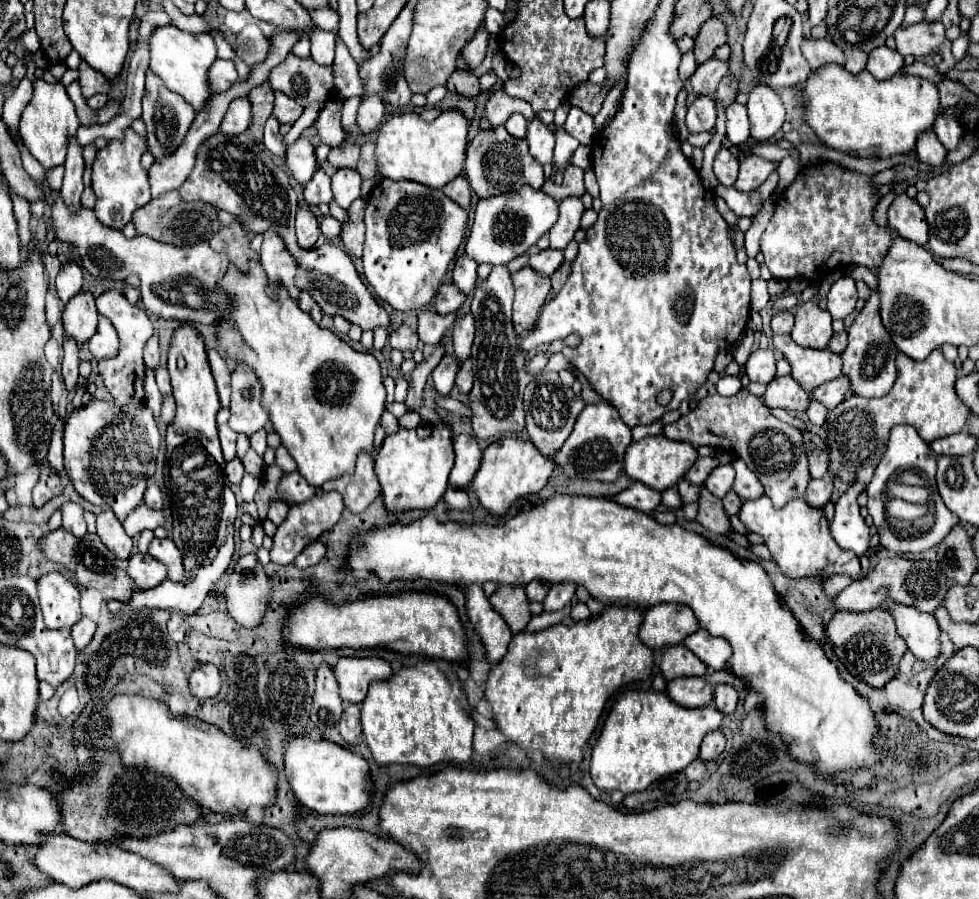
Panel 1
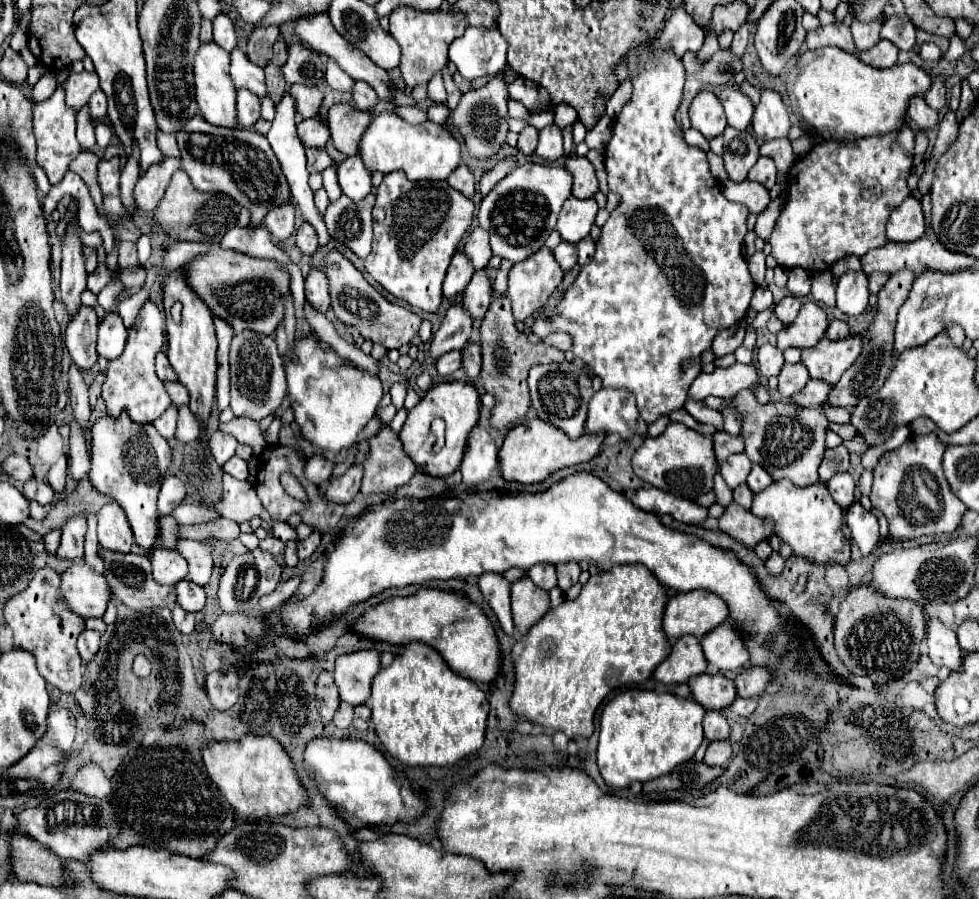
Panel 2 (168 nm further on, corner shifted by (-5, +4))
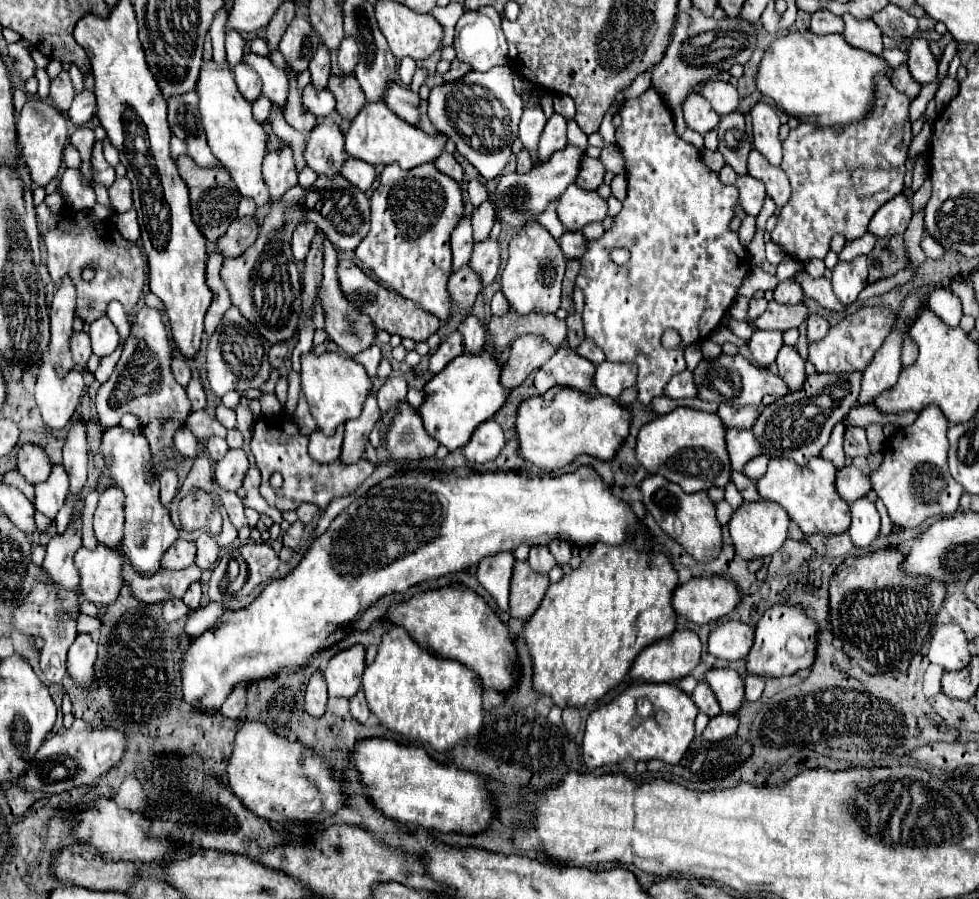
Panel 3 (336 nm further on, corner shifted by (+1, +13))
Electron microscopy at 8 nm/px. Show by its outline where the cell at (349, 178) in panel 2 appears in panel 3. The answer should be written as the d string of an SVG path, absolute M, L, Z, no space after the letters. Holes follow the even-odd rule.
M350 157L350 159L344 163L340 175L346 177L346 179L348 179L354 187L358 187L360 191L368 191L368 189L372 187L374 179L376 179L374 167L372 167L370 163L366 163L366 161L358 161L358 159L354 159L354 157Z

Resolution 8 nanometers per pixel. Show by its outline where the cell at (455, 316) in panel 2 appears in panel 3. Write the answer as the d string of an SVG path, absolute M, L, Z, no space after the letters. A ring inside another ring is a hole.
M464 265L462 269L452 273L448 281L448 291L452 295L454 305L458 305L460 309L470 309L478 293L482 291L482 281L478 281L478 273L474 273L474 269Z

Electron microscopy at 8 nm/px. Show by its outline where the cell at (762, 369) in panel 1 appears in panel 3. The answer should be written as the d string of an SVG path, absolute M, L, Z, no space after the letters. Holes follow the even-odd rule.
M754 331L748 343L754 361L762 367L768 367L770 363L776 361L776 355L782 345L784 345L782 331Z

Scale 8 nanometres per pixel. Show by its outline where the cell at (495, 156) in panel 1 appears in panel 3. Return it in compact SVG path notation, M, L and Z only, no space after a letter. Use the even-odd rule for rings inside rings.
M470 181L470 185L468 185L468 197L470 197L472 205L478 207L478 205L482 205L488 199L488 193L486 193L484 185L480 185L478 181Z

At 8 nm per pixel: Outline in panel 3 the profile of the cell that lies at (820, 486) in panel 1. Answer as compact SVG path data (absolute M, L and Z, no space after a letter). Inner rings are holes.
M850 465L850 467L842 467L838 471L836 489L848 503L854 503L856 499L864 497L872 489L872 485L870 485L870 479L862 471L858 471L854 465Z

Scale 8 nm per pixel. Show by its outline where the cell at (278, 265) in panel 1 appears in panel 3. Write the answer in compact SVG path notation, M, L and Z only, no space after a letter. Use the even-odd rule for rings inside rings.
M284 145L278 151L268 151L268 155L264 157L262 171L272 201L280 199L288 189L298 185L298 173L290 145Z

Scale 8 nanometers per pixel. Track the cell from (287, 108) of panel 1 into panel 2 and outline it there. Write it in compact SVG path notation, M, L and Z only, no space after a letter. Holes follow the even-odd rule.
M292 84L288 86L288 92L292 94L292 98L296 100L296 112L302 114L304 118L312 118L318 114L320 102L322 102L322 92L316 88L308 88L308 86L300 86L300 84Z

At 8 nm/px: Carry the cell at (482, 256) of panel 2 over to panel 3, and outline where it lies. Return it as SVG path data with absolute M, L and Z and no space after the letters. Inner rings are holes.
M486 199L478 209L472 213L472 227L474 227L474 239L482 241L490 235L490 229L494 225L494 203Z

